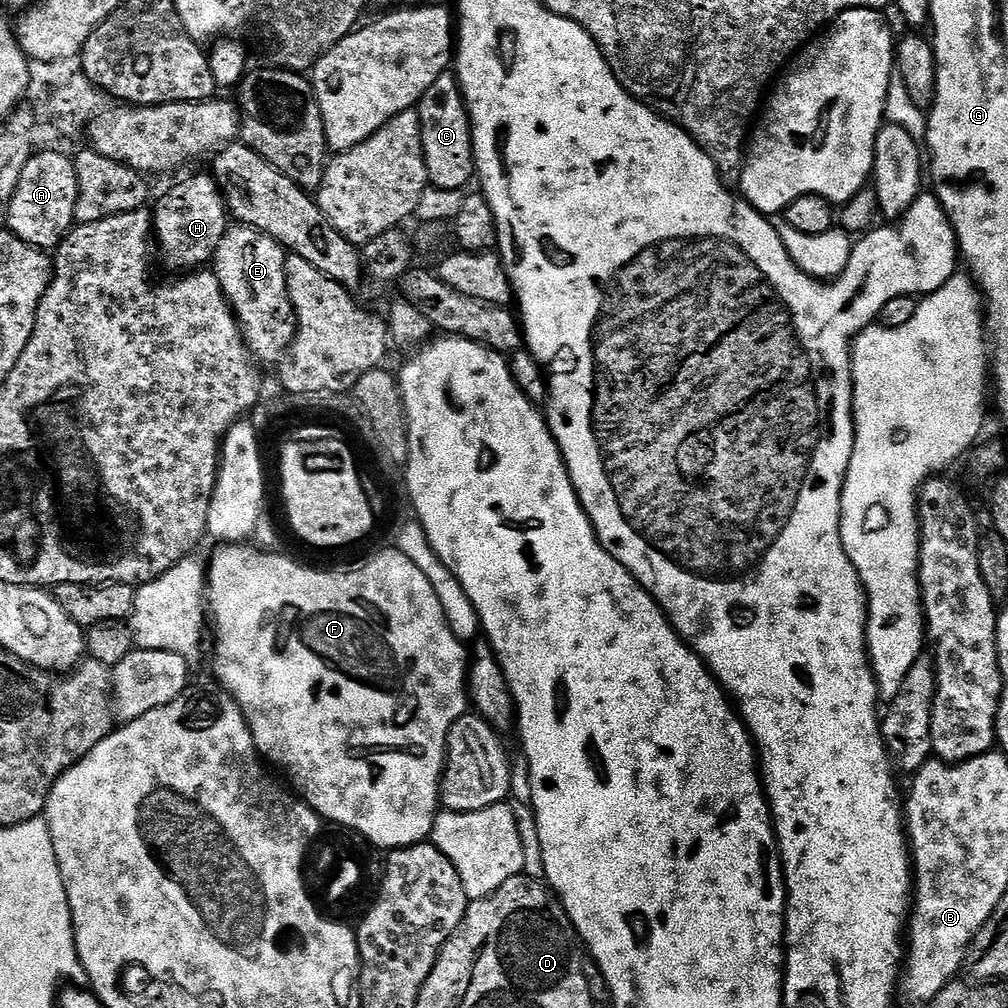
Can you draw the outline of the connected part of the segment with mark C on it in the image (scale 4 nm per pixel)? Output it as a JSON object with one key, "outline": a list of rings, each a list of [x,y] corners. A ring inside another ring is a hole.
{"outline":[[[451,71],[443,72],[438,82],[434,82],[434,86],[430,86],[426,94],[422,94],[418,111],[420,113],[420,141],[424,151],[429,185],[448,191],[467,189],[466,186],[471,180],[473,183],[476,170],[476,159],[472,149],[472,124],[468,120],[468,107],[464,105],[464,95],[460,93],[460,83],[456,81]]]}

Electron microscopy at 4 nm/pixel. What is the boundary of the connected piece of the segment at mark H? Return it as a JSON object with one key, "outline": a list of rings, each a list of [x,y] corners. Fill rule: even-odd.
{"outline":[[[211,175],[192,176],[181,184],[176,184],[154,207],[154,240],[158,245],[158,256],[164,259],[168,268],[188,268],[184,270],[200,270],[204,264],[215,257],[222,238],[228,233],[230,227],[230,213],[227,204],[224,203],[224,194],[220,185]]]}

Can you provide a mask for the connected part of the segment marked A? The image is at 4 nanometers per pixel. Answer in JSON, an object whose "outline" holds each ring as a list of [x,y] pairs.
{"outline":[[[37,151],[26,162],[8,203],[7,231],[33,248],[55,249],[74,227],[78,196],[79,180],[73,161],[60,152]]]}

